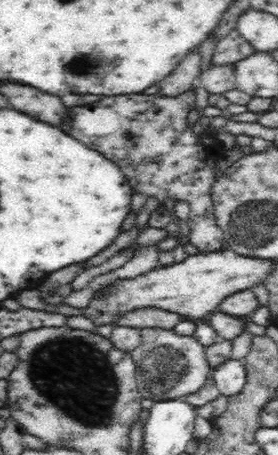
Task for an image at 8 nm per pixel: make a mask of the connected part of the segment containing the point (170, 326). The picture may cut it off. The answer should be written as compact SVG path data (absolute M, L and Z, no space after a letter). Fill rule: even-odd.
M141 308L127 312L116 322L116 326L136 327L140 329L160 328L161 330L174 330L183 321L183 317L174 312L156 308Z

